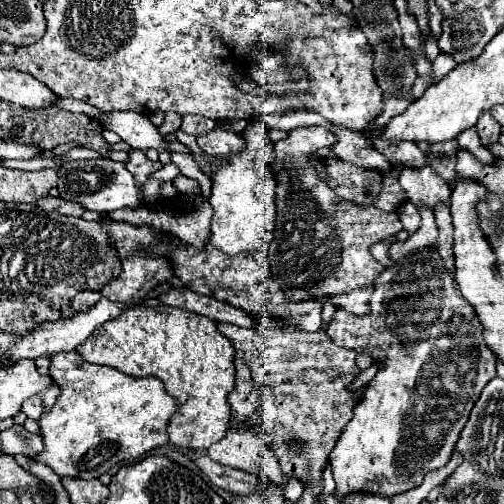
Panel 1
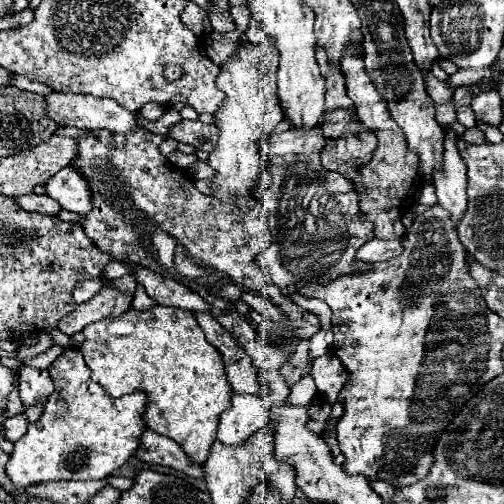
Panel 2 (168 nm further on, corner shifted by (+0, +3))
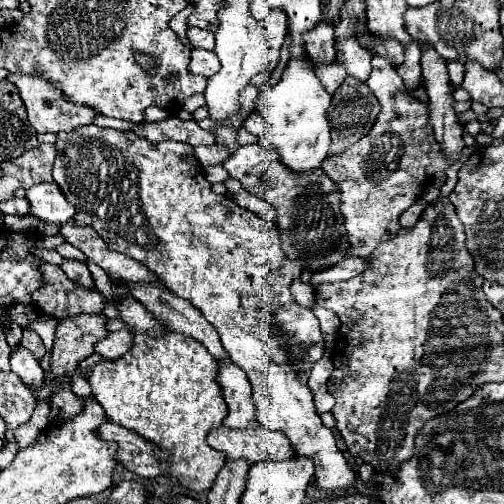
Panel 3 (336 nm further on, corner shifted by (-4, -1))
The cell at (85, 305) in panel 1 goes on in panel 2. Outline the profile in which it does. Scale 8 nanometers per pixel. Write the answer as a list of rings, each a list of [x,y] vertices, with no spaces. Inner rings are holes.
[[[91,278],[91,280],[79,280],[77,286],[75,286],[75,292],[73,292],[73,298],[77,304],[83,304],[87,300],[91,300],[103,286],[103,280],[101,278]]]

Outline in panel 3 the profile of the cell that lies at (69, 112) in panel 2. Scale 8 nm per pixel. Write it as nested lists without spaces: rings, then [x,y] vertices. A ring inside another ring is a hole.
[[[9,74],[7,78],[9,82],[13,82],[19,88],[19,94],[25,102],[27,108],[27,116],[31,126],[41,134],[41,132],[71,132],[79,126],[89,126],[95,122],[95,118],[99,116],[99,112],[95,112],[95,108],[87,108],[83,104],[71,104],[71,100],[67,100],[63,96],[63,92],[59,92],[53,84],[47,84],[47,80],[39,78],[39,76],[25,76],[25,74]]]

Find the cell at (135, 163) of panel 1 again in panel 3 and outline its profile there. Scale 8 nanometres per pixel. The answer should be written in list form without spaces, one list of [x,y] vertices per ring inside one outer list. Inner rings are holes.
[[[83,126],[71,132],[57,134],[57,158],[53,164],[53,180],[59,184],[67,200],[77,208],[75,224],[91,226],[111,250],[129,254],[131,258],[145,262],[155,272],[167,290],[189,300],[219,332],[223,348],[229,352],[231,362],[245,370],[251,386],[255,406],[259,410],[259,422],[283,432],[297,456],[305,456],[315,464],[315,486],[323,492],[347,490],[355,484],[357,474],[347,464],[345,456],[337,448],[335,436],[323,426],[313,406],[313,394],[307,386],[313,364],[323,356],[325,342],[319,330],[317,316],[301,308],[289,294],[289,286],[271,284],[273,268],[281,268],[283,274],[293,274],[281,250],[281,240],[275,224],[265,222],[259,214],[237,206],[229,196],[213,194],[211,184],[195,168],[195,162],[185,162],[185,156],[193,156],[193,148],[183,142],[149,142],[135,136],[135,132],[123,132],[115,128]]]

